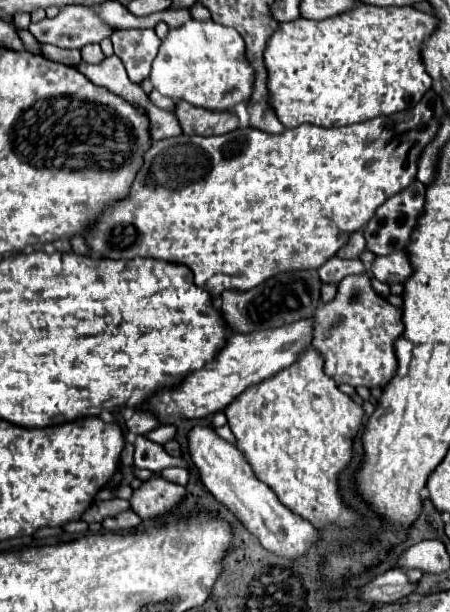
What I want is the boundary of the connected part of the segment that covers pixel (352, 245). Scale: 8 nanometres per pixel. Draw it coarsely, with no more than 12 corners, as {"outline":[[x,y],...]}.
{"outline":[[363,233],[339,249],[337,257],[357,259],[365,251]]}

